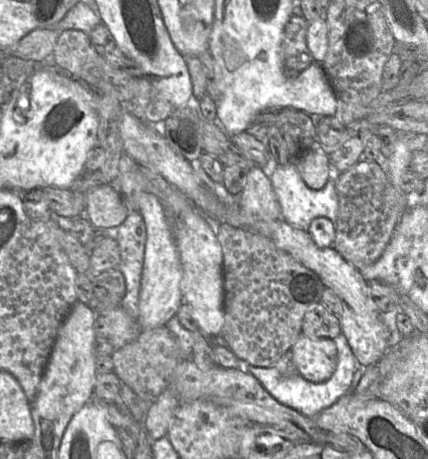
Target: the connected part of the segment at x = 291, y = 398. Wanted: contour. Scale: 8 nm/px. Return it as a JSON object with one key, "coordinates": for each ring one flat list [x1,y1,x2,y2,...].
{"coordinates":[[340,333,334,339,337,348,337,365,333,375,325,382,312,383,298,373,292,376,283,375,276,367,254,367,238,359,238,369,252,374,265,390,281,404,293,408,305,416,315,417,322,410,332,406,339,398,350,392,355,371,360,367,345,335]]}

